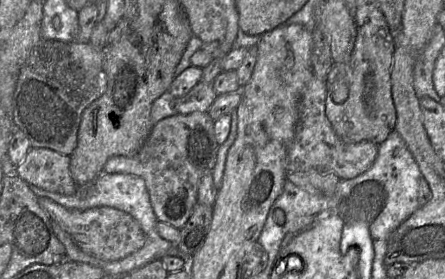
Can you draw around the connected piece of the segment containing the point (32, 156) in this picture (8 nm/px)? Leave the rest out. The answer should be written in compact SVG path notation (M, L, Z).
M31 147L17 166L18 176L29 186L73 196L77 185L70 173L70 156L47 148Z

